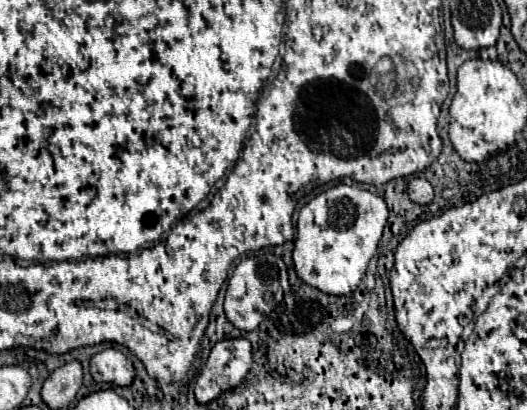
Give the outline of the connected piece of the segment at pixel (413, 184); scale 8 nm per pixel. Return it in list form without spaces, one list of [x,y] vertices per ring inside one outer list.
[[[412,179],[408,185],[408,197],[418,205],[428,205],[434,199],[434,189],[426,179]]]

